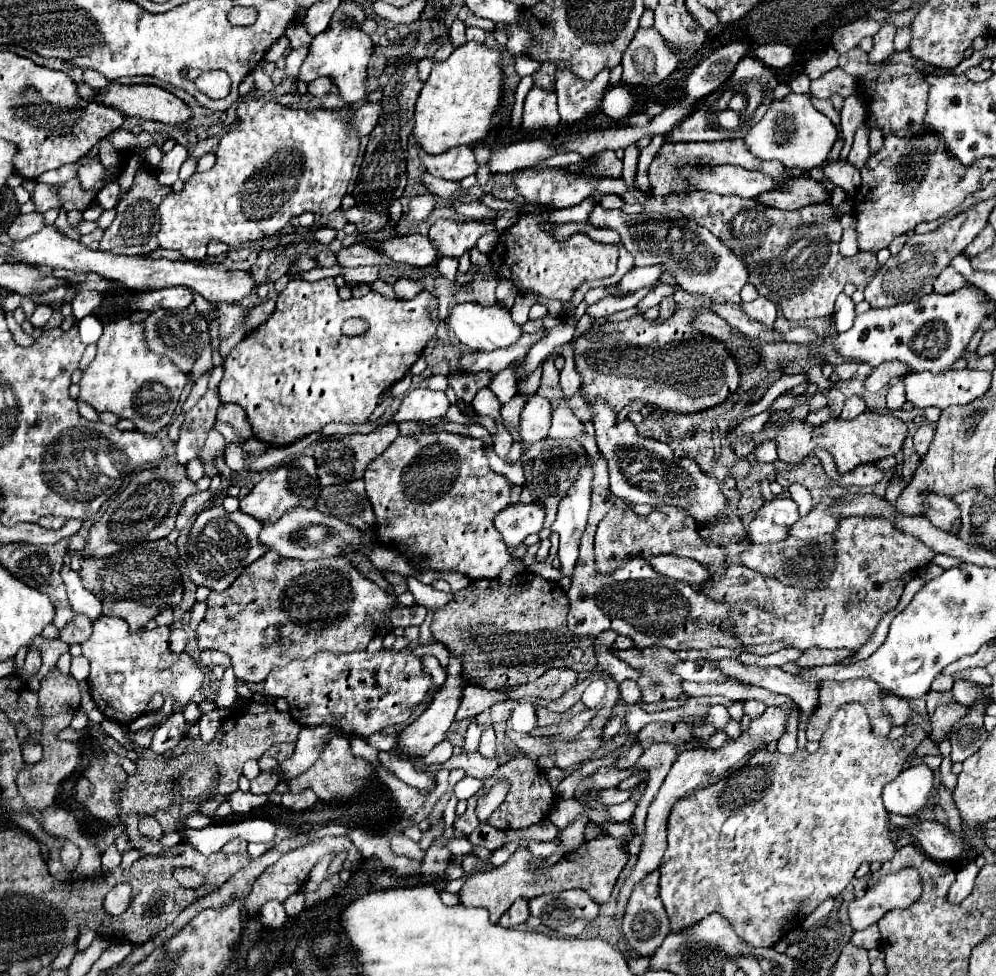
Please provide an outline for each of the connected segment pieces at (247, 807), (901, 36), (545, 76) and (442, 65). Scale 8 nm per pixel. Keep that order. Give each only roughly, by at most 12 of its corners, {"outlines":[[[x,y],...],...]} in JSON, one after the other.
{"outlines":[[[244,791],[228,795],[234,813],[250,813],[264,805],[268,795]],[[900,27],[894,39],[896,51],[906,51],[910,27]],[[542,61],[534,85],[554,89],[556,63]],[[468,41],[432,65],[412,137],[428,155],[490,131],[502,53]]]}

